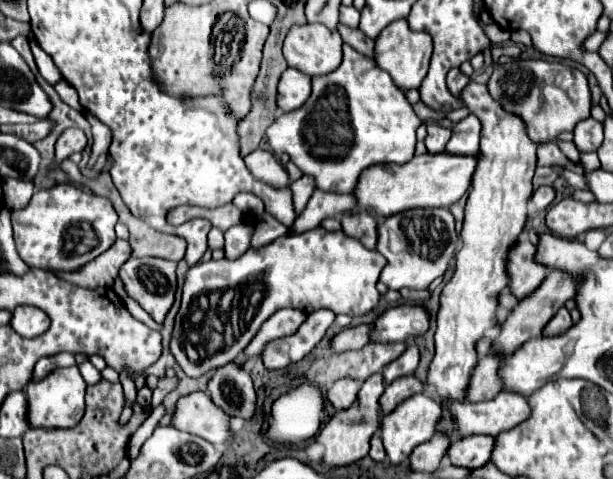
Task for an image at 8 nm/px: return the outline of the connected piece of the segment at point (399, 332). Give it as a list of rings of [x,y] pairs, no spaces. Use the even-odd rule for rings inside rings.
[[[392,306],[372,322],[372,342],[406,342],[428,330],[428,314],[420,306]]]

